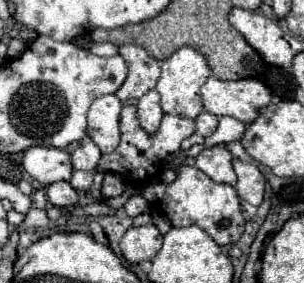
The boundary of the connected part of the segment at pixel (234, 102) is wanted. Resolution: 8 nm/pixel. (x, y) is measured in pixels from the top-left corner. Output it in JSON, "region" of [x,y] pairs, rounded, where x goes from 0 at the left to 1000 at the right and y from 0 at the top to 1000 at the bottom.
{"region":[[[691,272],[691,279],[678,286],[678,300],[664,307],[658,329],[664,329],[671,385],[678,385],[684,399],[697,399],[697,406],[711,406],[711,413],[737,413],[737,406],[776,413],[776,420],[796,428],[796,435],[829,435],[829,428],[855,406],[849,392],[855,392],[862,378],[875,378],[875,371],[888,364],[888,350],[895,350],[888,314],[868,300],[865,286],[836,276],[734,286],[711,279],[711,272]]]}

